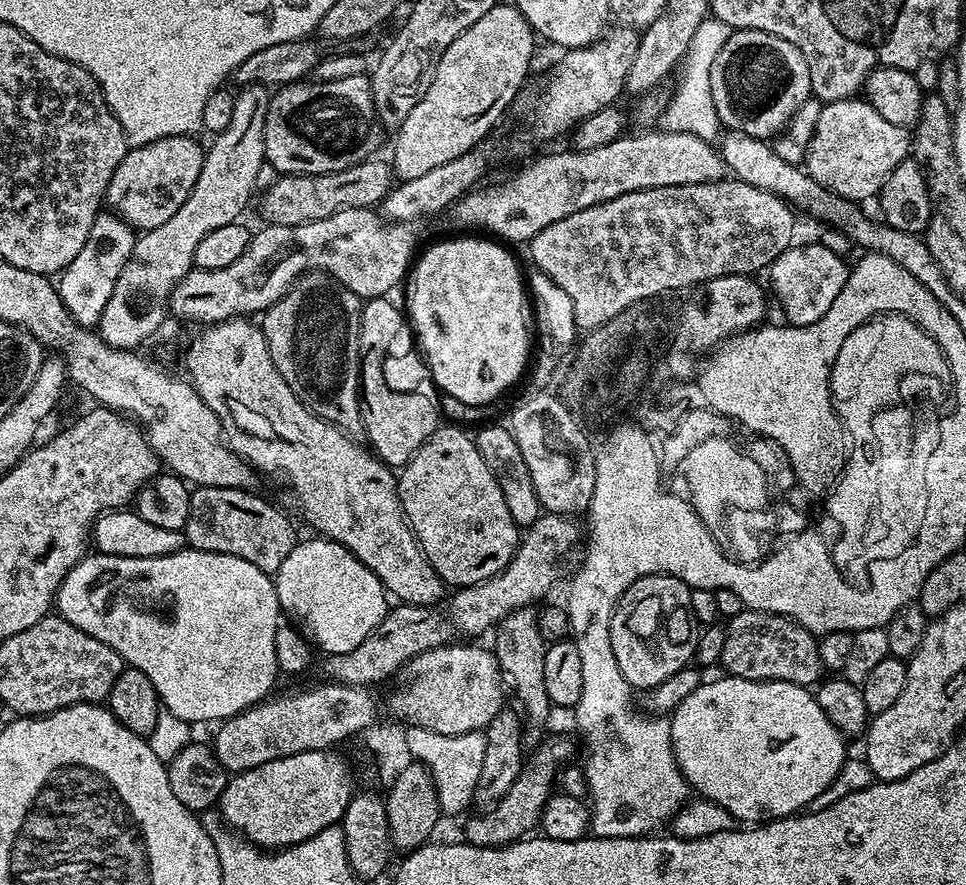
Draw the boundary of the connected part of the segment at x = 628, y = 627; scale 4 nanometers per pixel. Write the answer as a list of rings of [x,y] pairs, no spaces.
[[[643,576],[616,603],[608,637],[610,646],[614,646],[614,658],[618,658],[618,670],[633,689],[653,688],[689,667],[698,639],[698,625],[690,610],[691,593],[687,584],[673,576]]]

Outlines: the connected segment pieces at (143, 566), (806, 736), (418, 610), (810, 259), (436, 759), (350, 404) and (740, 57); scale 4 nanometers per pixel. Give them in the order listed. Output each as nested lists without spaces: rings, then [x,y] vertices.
[[[181,550],[162,558],[88,554],[60,583],[54,608],[78,630],[86,630],[98,642],[110,645],[125,665],[142,670],[154,682],[163,707],[182,720],[223,722],[261,703],[276,684],[274,630],[282,622],[276,585],[269,573],[242,558],[195,550]]]
[[[721,675],[721,680],[701,682],[698,690],[690,694],[671,713],[672,722],[672,749],[676,755],[676,765],[687,780],[689,789],[699,794],[703,799],[712,800],[718,806],[730,810],[730,814],[738,822],[767,822],[769,820],[780,820],[784,816],[795,816],[803,813],[812,805],[814,798],[822,794],[834,782],[834,778],[840,773],[840,769],[846,763],[844,757],[845,737],[840,735],[839,730],[826,718],[822,706],[818,706],[815,695],[803,684],[791,684],[790,682],[778,682],[777,680],[747,680],[737,676]]]
[[[403,602],[389,607],[380,625],[369,636],[362,638],[362,643],[354,646],[354,650],[337,656],[329,655],[325,659],[328,660],[324,664],[324,672],[328,675],[325,677],[337,684],[354,684],[360,687],[373,686],[372,684],[386,679],[387,676],[395,677],[413,657],[449,643],[448,628],[436,611],[432,606]]]
[[[818,242],[799,244],[787,248],[770,266],[776,300],[788,319],[785,321],[794,328],[818,322],[822,314],[826,314],[826,310],[834,306],[834,298],[838,298],[838,290],[846,286],[846,278],[850,271],[849,261],[834,250],[827,249]]]
[[[411,726],[405,727],[405,732],[413,761],[424,765],[433,778],[441,813],[464,811],[464,813],[467,813],[469,811],[469,809],[467,810],[468,804],[471,805],[474,801],[474,790],[478,786],[478,778],[482,774],[482,758],[486,755],[486,746],[488,745],[487,735],[483,731],[454,734],[453,736],[450,734],[434,734],[434,730]]]
[[[305,274],[292,285],[290,291],[277,304],[273,304],[262,316],[264,337],[278,366],[278,374],[286,378],[290,390],[316,416],[335,424],[343,432],[358,434],[364,432],[362,419],[362,397],[360,375],[362,349],[360,340],[361,297],[355,296],[346,286],[342,286],[332,276]]]
[[[741,28],[733,31],[722,50],[718,50],[714,66],[710,66],[710,94],[714,94],[714,110],[725,129],[753,136],[754,139],[768,140],[779,136],[798,110],[798,106],[802,106],[802,102],[806,102],[812,96],[810,66],[806,66],[802,50],[786,42],[786,38],[778,38],[762,30]]]

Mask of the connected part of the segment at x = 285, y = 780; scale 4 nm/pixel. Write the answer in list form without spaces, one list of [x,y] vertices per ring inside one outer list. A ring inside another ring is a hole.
[[[332,750],[303,752],[235,773],[220,796],[218,812],[223,823],[261,850],[289,848],[292,844],[318,834],[323,828],[339,825],[352,800],[354,789],[347,766],[334,753]]]

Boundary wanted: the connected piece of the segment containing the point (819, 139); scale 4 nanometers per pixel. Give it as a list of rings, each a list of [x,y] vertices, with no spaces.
[[[867,99],[833,100],[824,104],[822,114],[818,114],[818,126],[814,130],[814,138],[808,147],[806,171],[814,178],[814,182],[823,188],[829,188],[844,196],[847,200],[865,202],[877,195],[886,179],[896,167],[910,156],[910,132],[908,128],[898,126],[894,122],[886,122],[878,110],[874,110]]]

